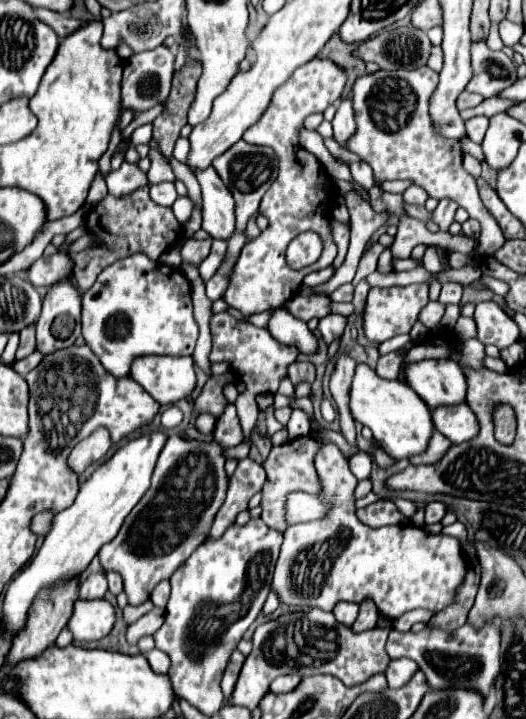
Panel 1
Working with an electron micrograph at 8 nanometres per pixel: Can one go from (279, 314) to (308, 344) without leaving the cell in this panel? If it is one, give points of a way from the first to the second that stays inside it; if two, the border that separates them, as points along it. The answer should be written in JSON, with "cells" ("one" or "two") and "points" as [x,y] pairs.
{"cells":"one","points":[[291,325]]}

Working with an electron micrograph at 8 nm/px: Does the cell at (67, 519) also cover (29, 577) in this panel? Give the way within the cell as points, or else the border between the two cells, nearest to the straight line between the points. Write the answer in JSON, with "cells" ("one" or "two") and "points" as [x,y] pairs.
{"cells":"one","points":[[53,551]]}

